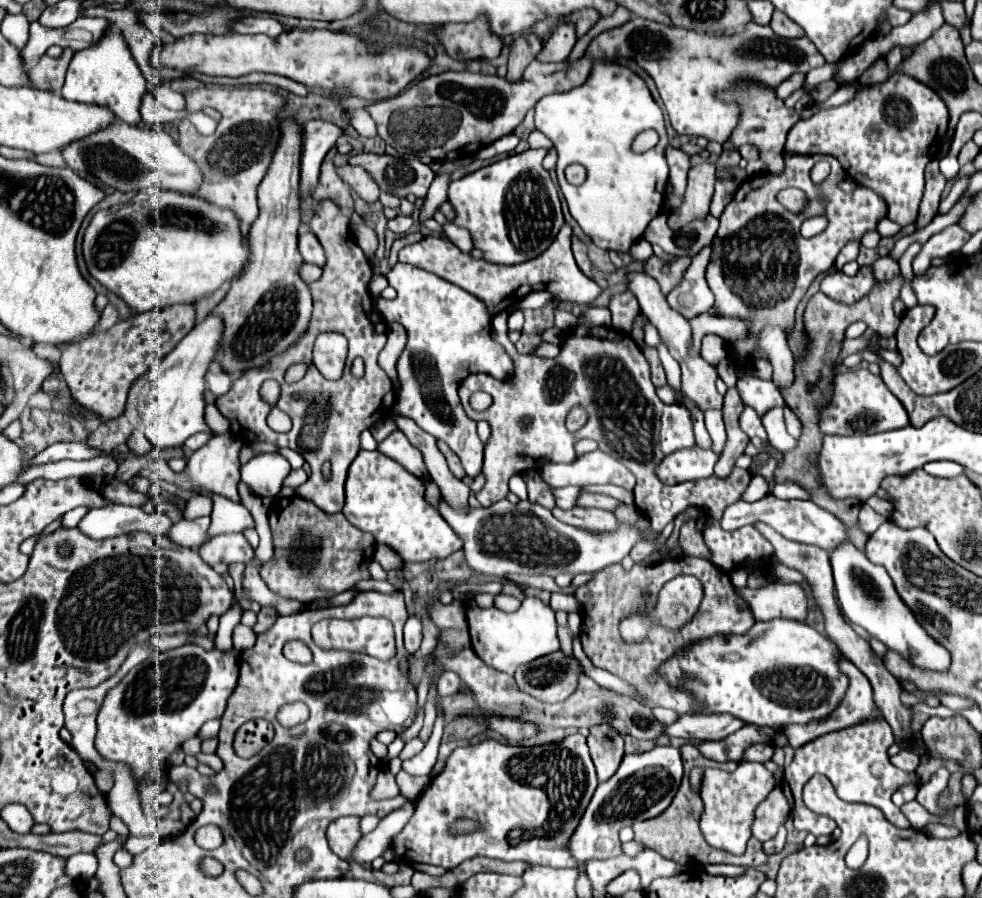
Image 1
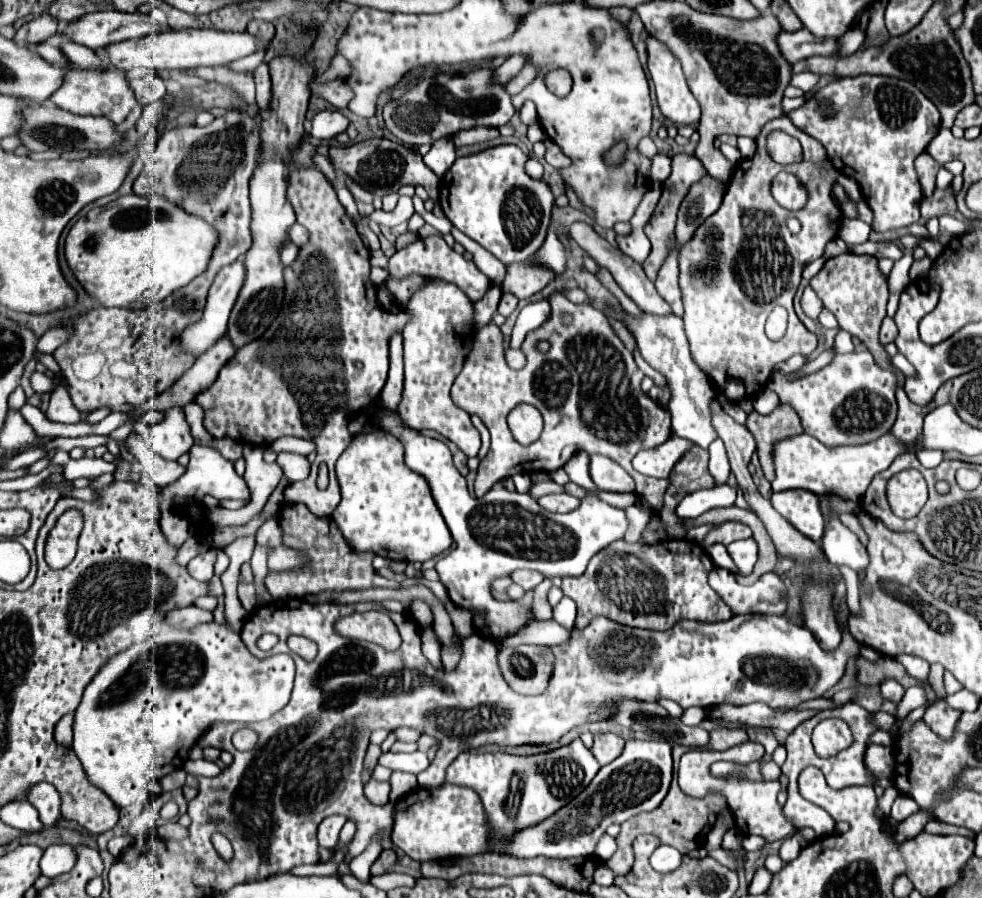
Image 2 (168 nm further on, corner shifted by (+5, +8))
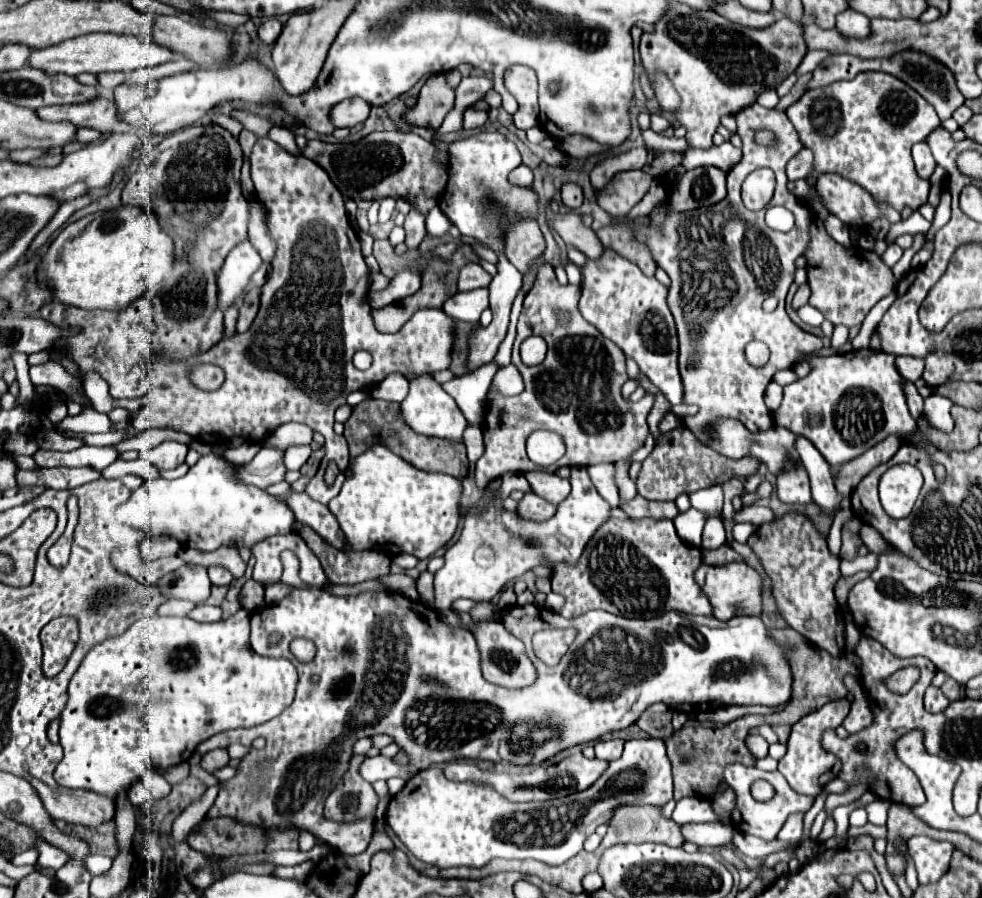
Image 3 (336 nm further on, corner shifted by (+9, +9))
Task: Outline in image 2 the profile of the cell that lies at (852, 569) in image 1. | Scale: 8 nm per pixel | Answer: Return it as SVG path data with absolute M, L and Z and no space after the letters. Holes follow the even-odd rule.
M830 496L830 500L834 500L834 516L830 518L824 538L822 538L822 550L826 554L826 558L830 560L830 564L834 564L836 568L840 566L848 566L858 574L858 584L860 590L864 594L870 594L870 586L866 584L866 568L870 564L870 556L868 550L860 544L858 536L854 532L850 532L840 520L838 520L838 512L856 512L856 502L848 502L842 500L838 496Z

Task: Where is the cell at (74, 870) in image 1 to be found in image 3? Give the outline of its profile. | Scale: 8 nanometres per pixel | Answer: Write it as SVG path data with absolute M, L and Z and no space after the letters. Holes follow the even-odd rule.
M38 841L36 843L36 849L40 851L40 857L38 857L38 865L40 867L52 867L52 869L58 869L64 865L64 859L62 859L62 851L46 841Z

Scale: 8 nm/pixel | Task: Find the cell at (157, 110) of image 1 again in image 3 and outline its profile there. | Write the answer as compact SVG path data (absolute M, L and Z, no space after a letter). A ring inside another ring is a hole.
M80 128L76 132L76 135L73 139L74 142L83 142L89 143L92 142L100 137L101 133L90 129L90 128Z

